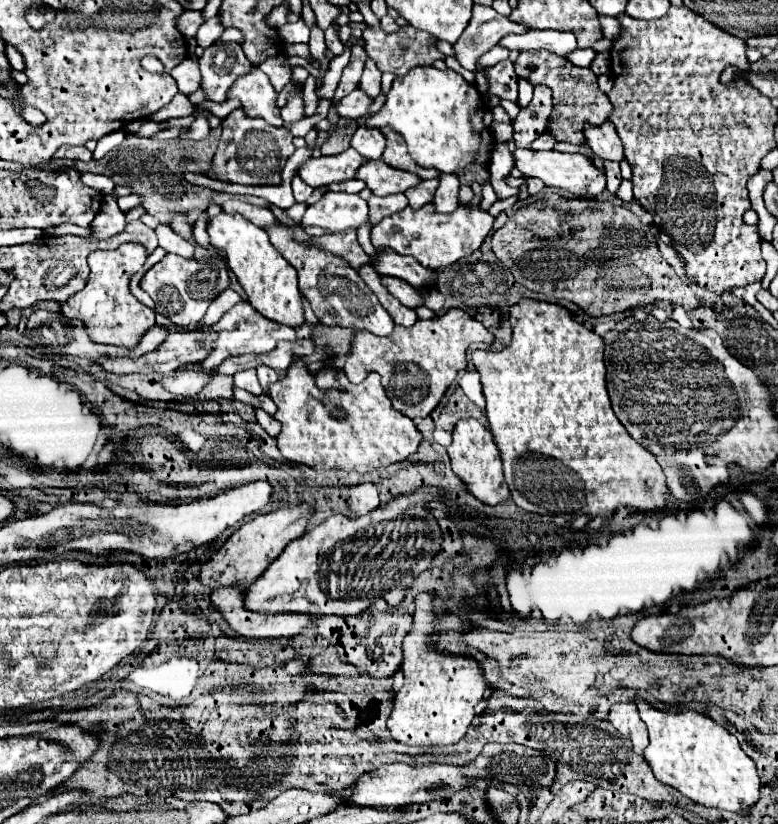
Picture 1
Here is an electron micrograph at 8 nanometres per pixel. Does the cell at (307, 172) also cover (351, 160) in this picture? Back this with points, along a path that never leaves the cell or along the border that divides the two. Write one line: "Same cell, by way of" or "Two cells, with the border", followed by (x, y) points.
Same cell, by way of (328, 162)

